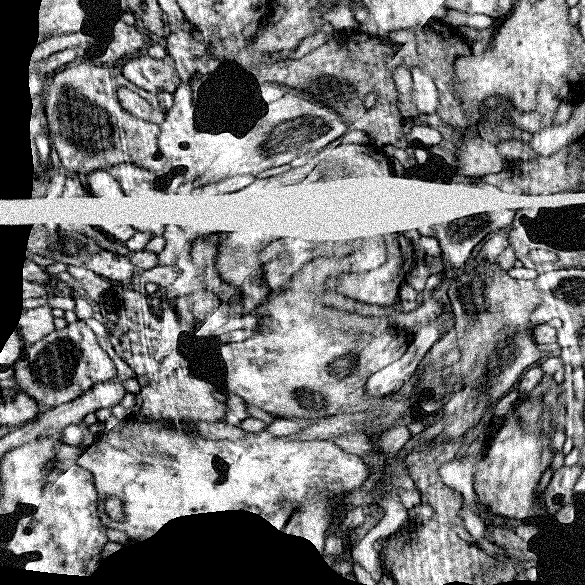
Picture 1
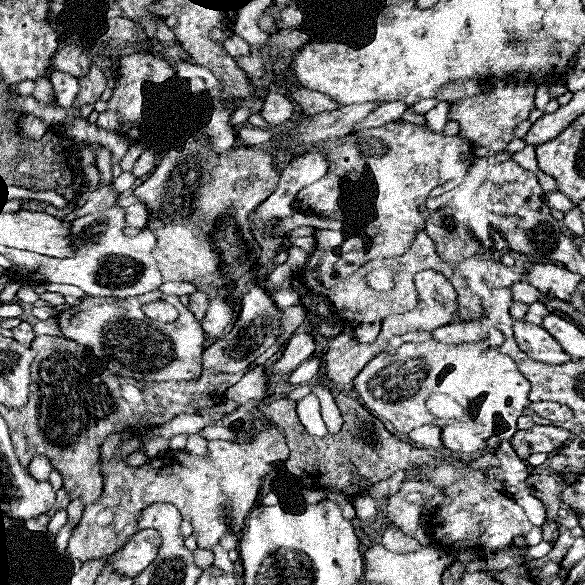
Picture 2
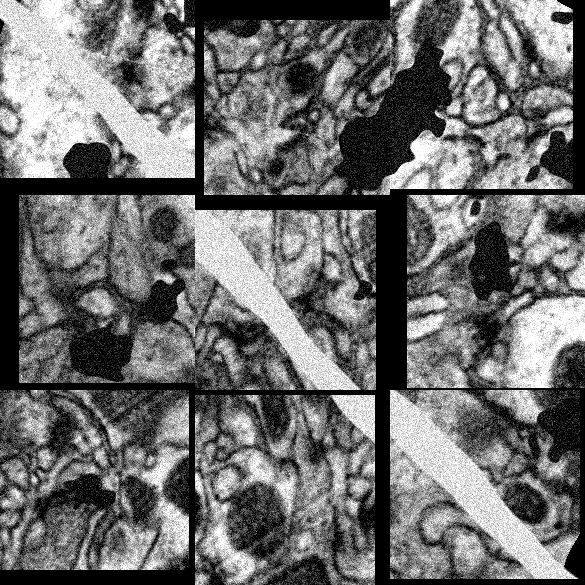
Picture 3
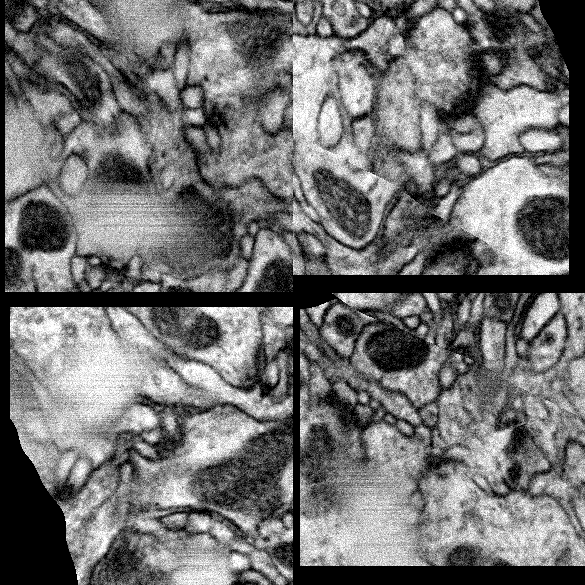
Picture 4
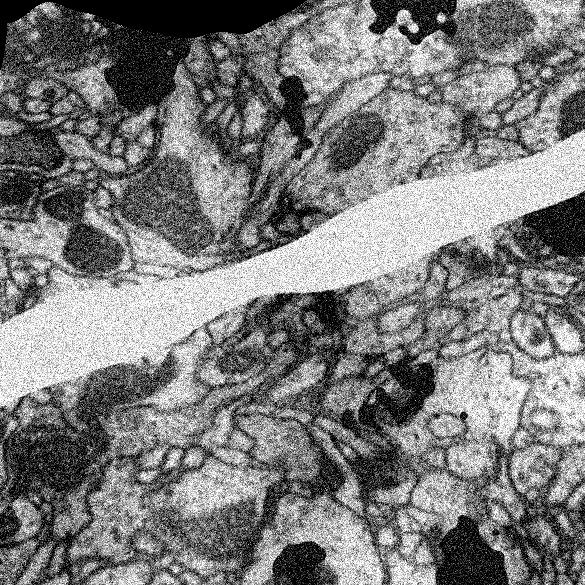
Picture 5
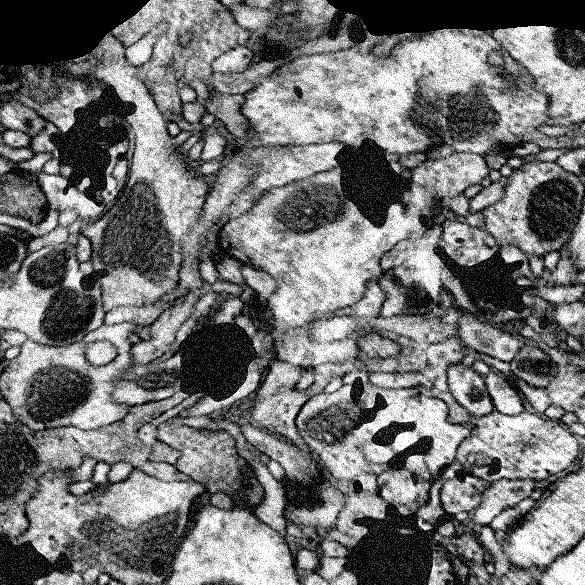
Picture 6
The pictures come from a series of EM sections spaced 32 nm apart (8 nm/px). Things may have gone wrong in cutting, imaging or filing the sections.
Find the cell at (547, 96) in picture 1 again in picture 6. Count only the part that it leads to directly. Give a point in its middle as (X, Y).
(122, 472)

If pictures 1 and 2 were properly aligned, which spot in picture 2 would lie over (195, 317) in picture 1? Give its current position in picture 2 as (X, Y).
(455, 234)

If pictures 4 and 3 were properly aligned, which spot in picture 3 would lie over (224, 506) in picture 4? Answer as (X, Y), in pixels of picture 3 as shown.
(107, 416)

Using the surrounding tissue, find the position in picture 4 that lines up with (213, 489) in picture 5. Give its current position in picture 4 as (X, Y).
(217, 65)

